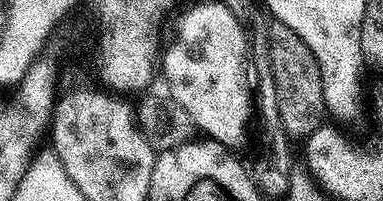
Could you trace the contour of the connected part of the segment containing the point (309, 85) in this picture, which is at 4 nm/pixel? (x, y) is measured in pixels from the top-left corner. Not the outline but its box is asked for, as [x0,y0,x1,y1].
[275,27,327,138]

